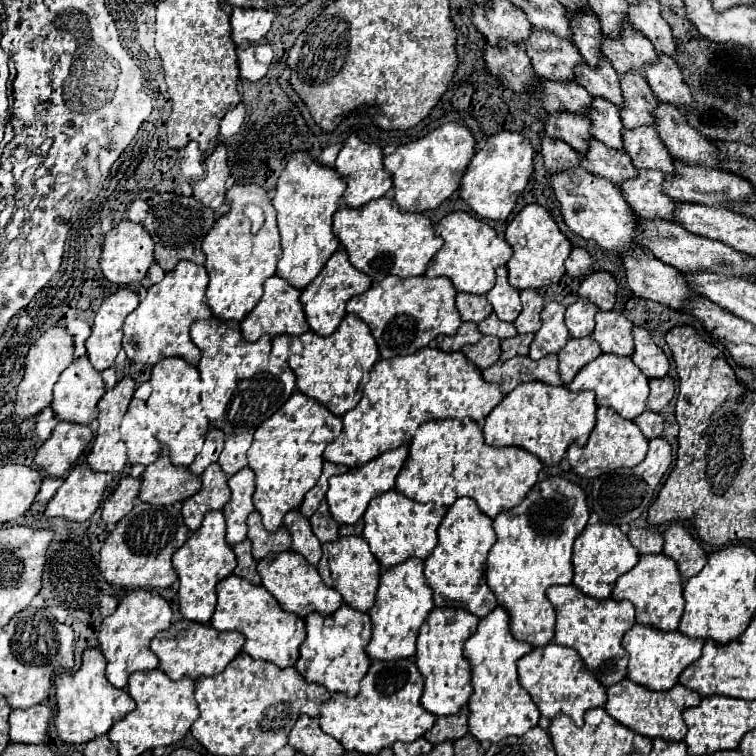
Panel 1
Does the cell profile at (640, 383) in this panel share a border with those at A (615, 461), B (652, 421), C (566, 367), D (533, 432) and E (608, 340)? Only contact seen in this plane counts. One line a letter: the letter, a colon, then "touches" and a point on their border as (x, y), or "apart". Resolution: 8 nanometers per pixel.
A: touches (616, 411)
B: touches (639, 414)
C: touches (583, 367)
D: touches (585, 389)
E: touches (617, 354)

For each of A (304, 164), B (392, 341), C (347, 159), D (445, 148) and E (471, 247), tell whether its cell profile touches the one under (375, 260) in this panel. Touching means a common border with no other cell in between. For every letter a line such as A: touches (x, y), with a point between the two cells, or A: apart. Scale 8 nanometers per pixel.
A: touches (334, 231)
B: touches (398, 276)
C: touches (364, 203)
D: touches (406, 210)
E: touches (437, 250)

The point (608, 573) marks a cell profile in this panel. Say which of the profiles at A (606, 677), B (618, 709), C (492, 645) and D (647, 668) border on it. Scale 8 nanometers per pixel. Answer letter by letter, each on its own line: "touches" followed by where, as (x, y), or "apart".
A: touches (588, 595)
B: apart
C: apart
D: apart

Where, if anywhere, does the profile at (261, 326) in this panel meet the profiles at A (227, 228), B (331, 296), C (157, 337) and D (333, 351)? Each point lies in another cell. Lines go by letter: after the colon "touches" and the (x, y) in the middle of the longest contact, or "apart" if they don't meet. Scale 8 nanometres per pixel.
A: touches (261, 297)
B: touches (303, 310)
C: apart
D: touches (291, 334)

